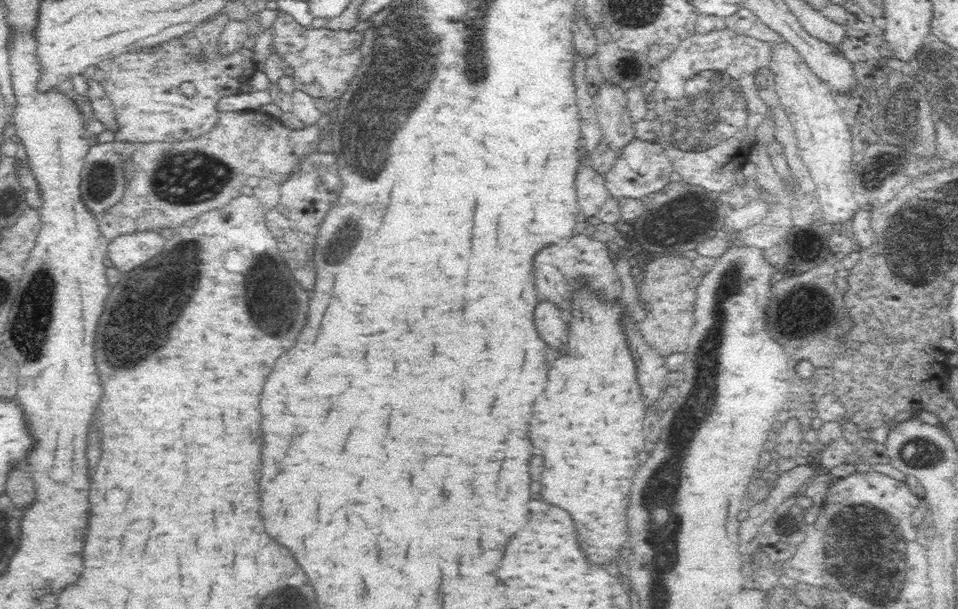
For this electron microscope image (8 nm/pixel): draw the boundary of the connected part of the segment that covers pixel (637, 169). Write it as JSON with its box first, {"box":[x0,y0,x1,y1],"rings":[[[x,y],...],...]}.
{"box":[605,137,674,200],"rings":[[[634,137],[624,149],[620,150],[619,158],[606,172],[605,185],[609,196],[614,198],[638,198],[643,200],[646,195],[657,196],[670,182],[670,174],[674,167],[670,157],[666,155],[663,145],[659,142],[643,142]]]}

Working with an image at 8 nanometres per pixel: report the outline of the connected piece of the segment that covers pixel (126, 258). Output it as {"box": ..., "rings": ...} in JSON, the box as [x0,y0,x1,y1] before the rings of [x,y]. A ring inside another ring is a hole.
{"box":[107,230,166,272],"rings":[[[140,230],[109,241],[107,258],[119,272],[128,272],[163,251],[166,232]]]}

